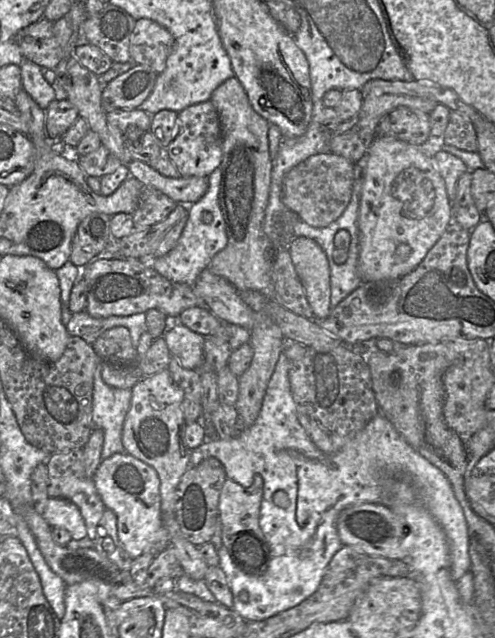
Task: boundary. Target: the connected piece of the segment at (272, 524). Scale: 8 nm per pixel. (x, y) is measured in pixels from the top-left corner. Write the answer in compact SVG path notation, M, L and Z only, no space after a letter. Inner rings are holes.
M282 352L268 383L259 415L251 426L235 438L207 438L190 453L190 466L196 466L206 458L216 458L223 464L226 477L243 487L250 487L255 475L263 479L259 523L270 549L270 563L266 572L260 576L246 574L233 562L224 545L217 549L219 566L233 594L232 609L246 621L262 621L310 597L319 587L330 560L343 545L336 527L340 512L348 506L365 502L386 505L387 488L398 480L407 480L416 488L421 501L443 529L451 557L451 578L457 581L469 573L471 560L468 527L463 509L445 474L415 451L380 412L338 452L325 453L320 450L298 420L290 388L289 369L290 360Z

